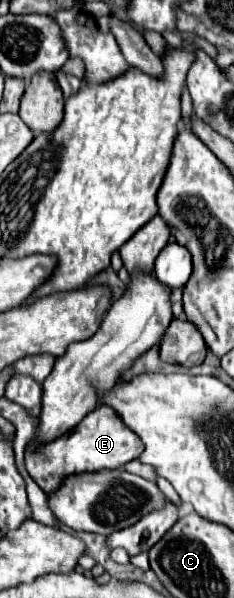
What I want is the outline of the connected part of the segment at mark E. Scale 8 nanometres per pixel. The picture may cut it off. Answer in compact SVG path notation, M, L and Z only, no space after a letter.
M96 408L84 420L70 430L68 434L56 438L54 442L44 444L38 452L26 450L26 470L34 478L34 482L46 492L52 494L60 488L66 476L80 472L98 472L98 470L116 470L126 462L134 460L144 450L142 442L132 436L132 432L116 418L110 408Z

